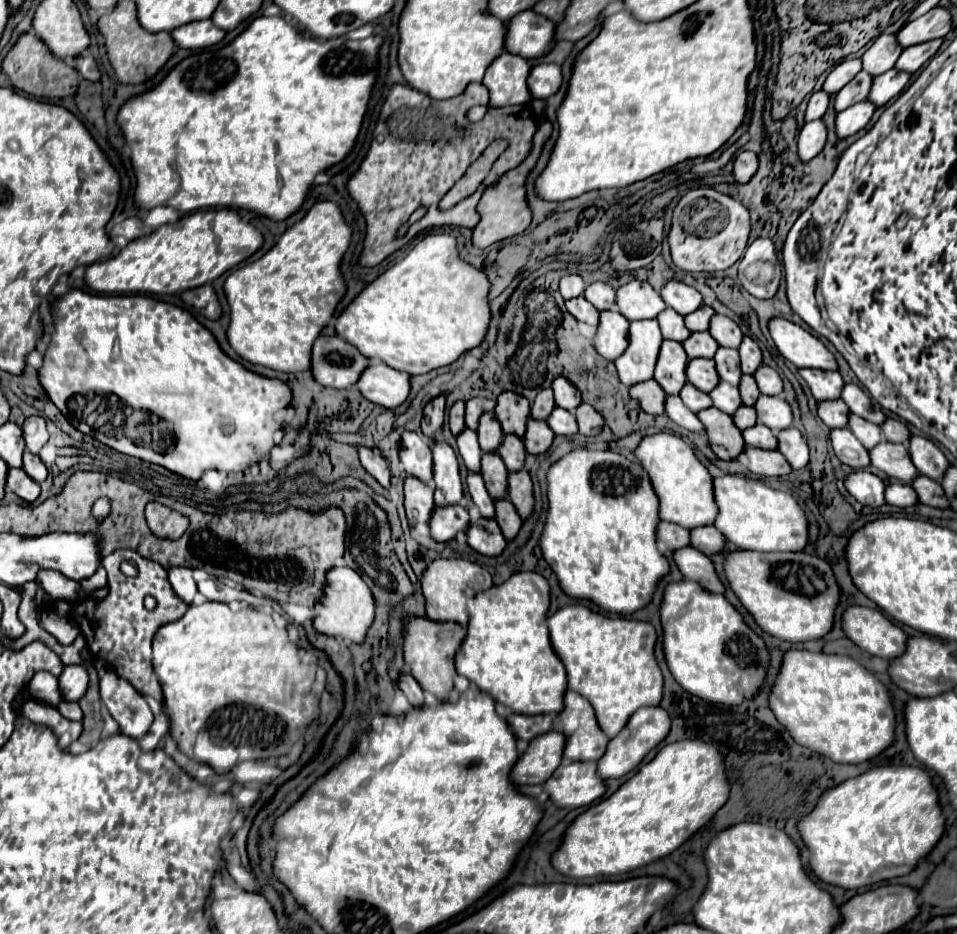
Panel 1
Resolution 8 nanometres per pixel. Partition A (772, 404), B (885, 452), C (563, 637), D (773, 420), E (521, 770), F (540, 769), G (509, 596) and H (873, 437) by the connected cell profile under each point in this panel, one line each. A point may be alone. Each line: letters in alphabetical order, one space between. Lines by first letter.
A D
B
C
E F
G
H

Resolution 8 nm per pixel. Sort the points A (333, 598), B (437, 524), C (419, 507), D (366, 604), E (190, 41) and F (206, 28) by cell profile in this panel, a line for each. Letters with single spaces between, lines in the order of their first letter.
A D
B
C
E F

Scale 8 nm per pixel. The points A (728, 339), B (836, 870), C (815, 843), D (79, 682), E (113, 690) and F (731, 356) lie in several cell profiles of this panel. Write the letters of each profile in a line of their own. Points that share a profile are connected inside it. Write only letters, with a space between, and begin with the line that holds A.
A
B C
D
E
F

